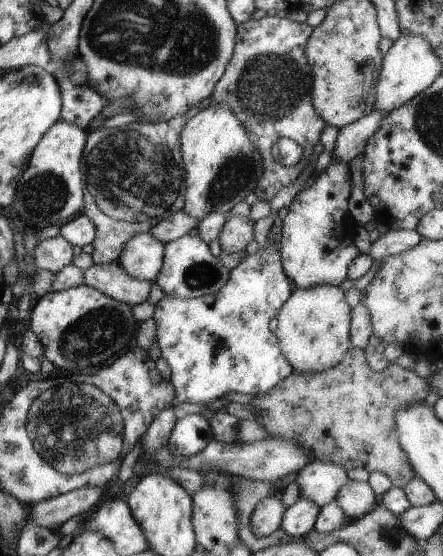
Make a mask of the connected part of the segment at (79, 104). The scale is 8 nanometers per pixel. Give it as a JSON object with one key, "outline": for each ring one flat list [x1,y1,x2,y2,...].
{"outline":[[63,86,60,92,62,92,62,112,59,120,76,124,84,130,89,128,92,120,99,117,100,111,106,105,105,98,88,86]]}

